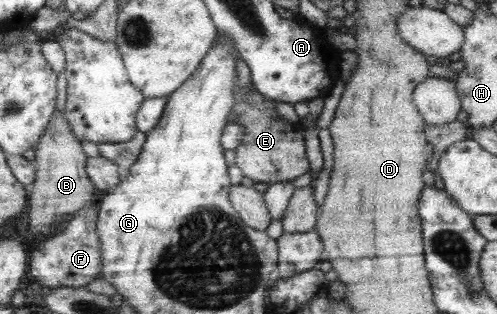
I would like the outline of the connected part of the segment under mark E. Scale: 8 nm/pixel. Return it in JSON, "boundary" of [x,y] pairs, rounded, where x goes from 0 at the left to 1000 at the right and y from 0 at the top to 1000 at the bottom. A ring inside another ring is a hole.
{"boundary":[[[499,261],[499,283],[479,283],[477,325],[471,334],[471,382],[491,401],[487,455],[475,468],[473,522],[485,535],[499,583],[533,580],[551,586],[588,576],[608,554],[622,548],[624,519],[612,484],[612,439],[604,420],[584,433],[579,401],[555,363],[541,312],[515,296],[507,261]]]}

